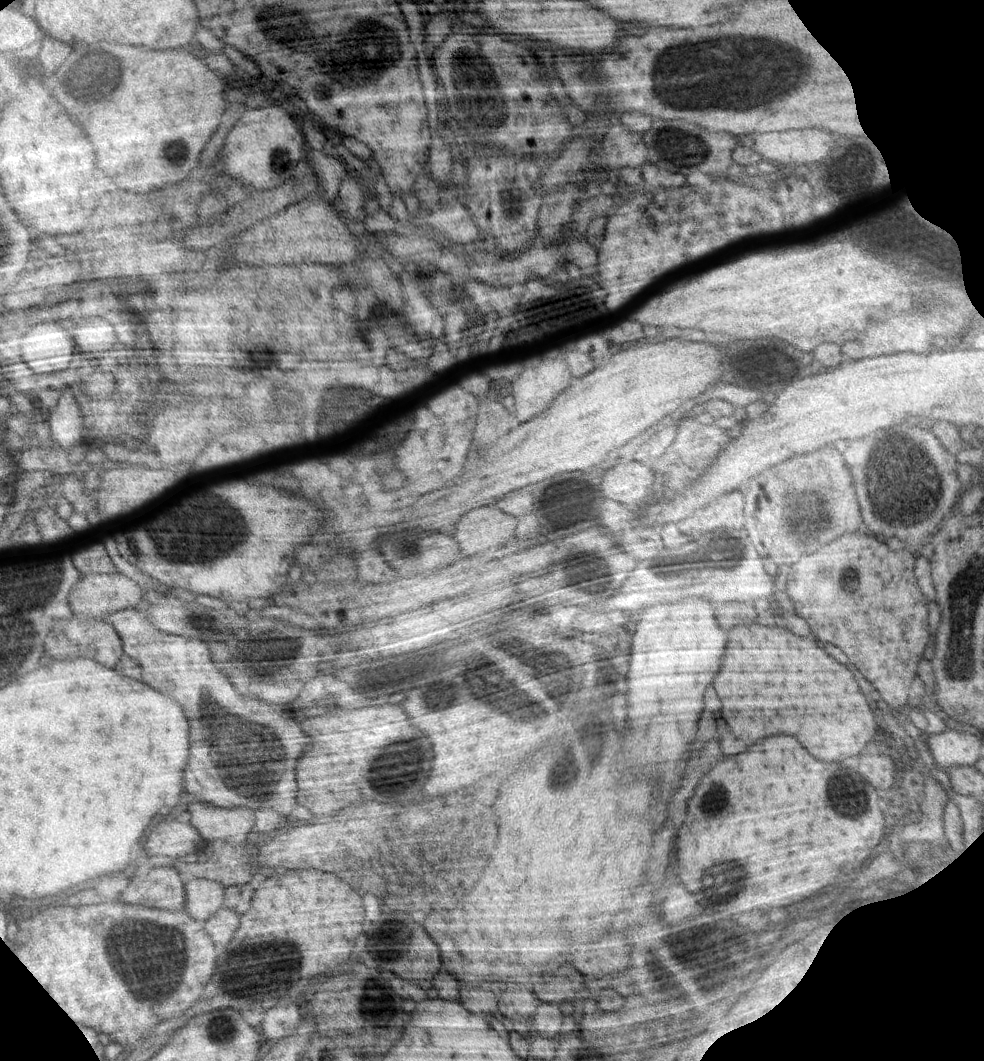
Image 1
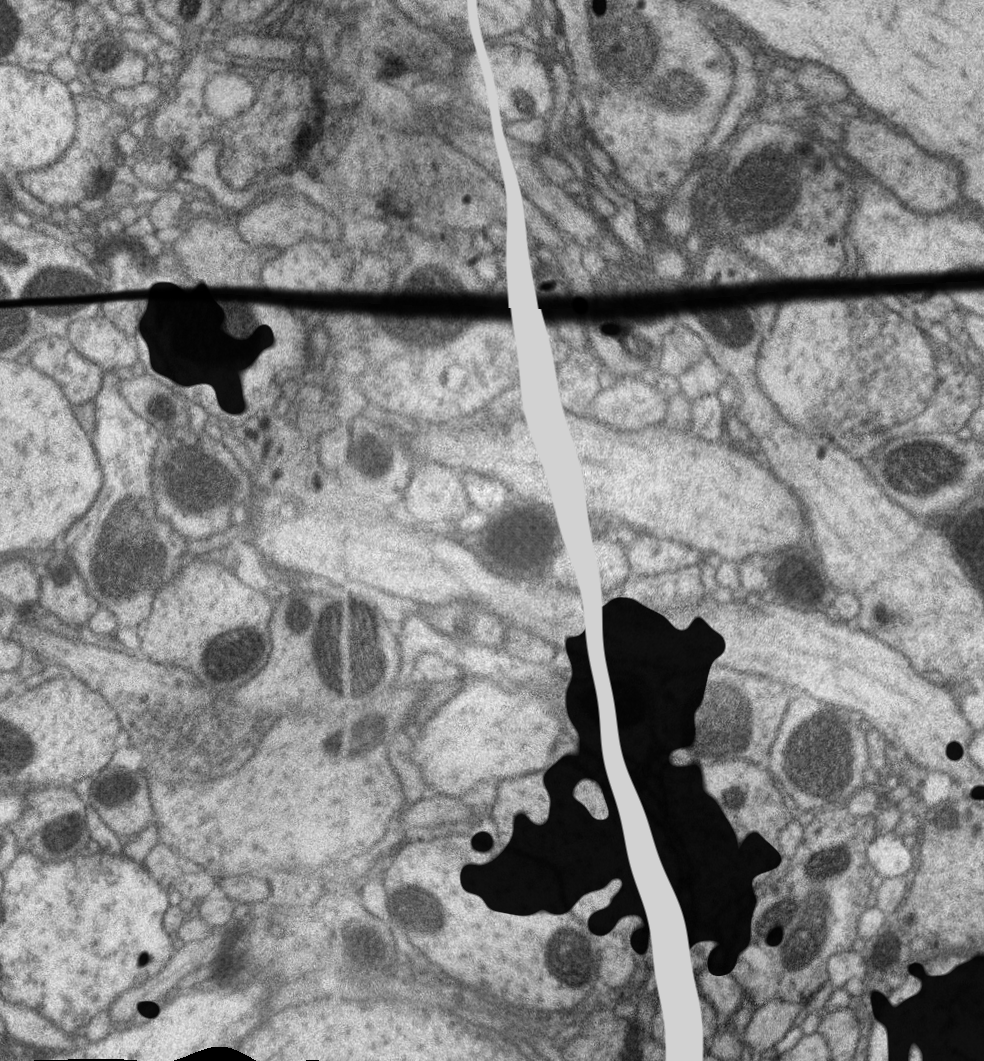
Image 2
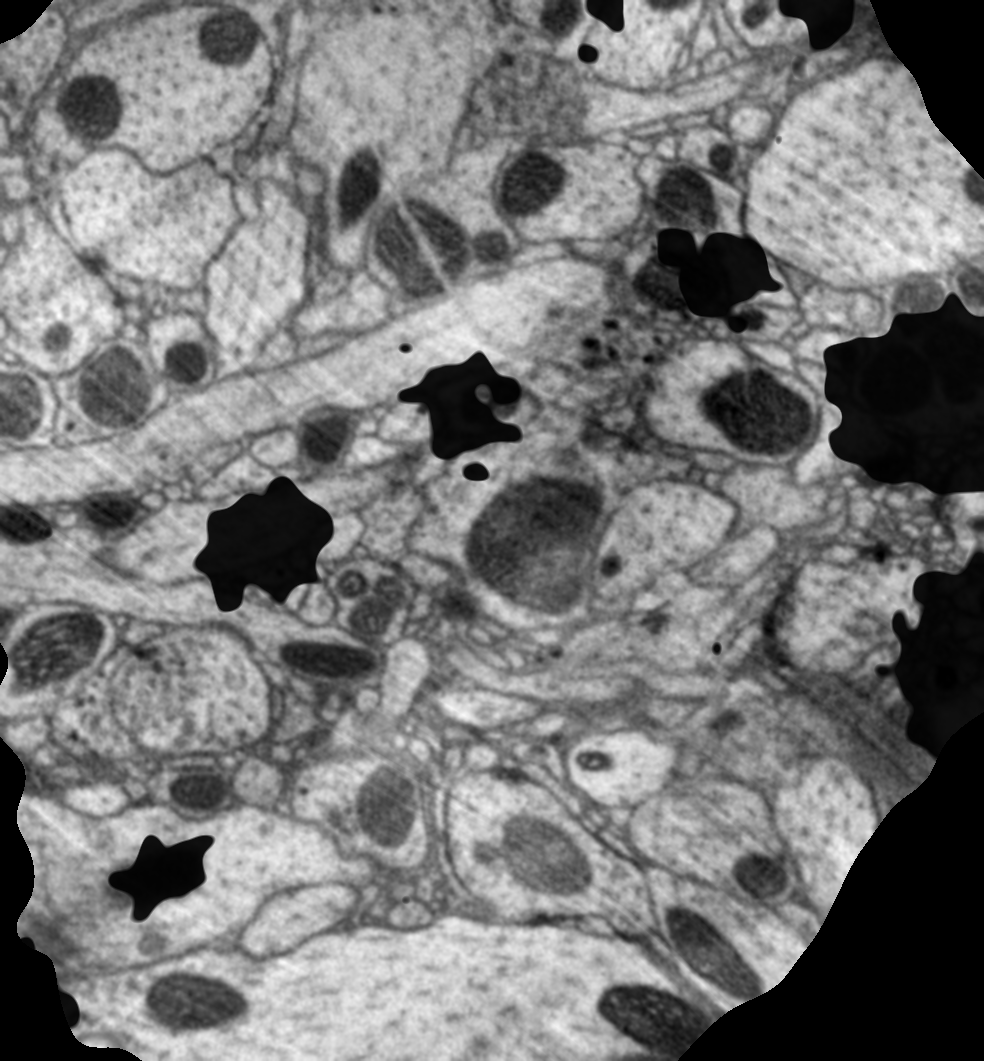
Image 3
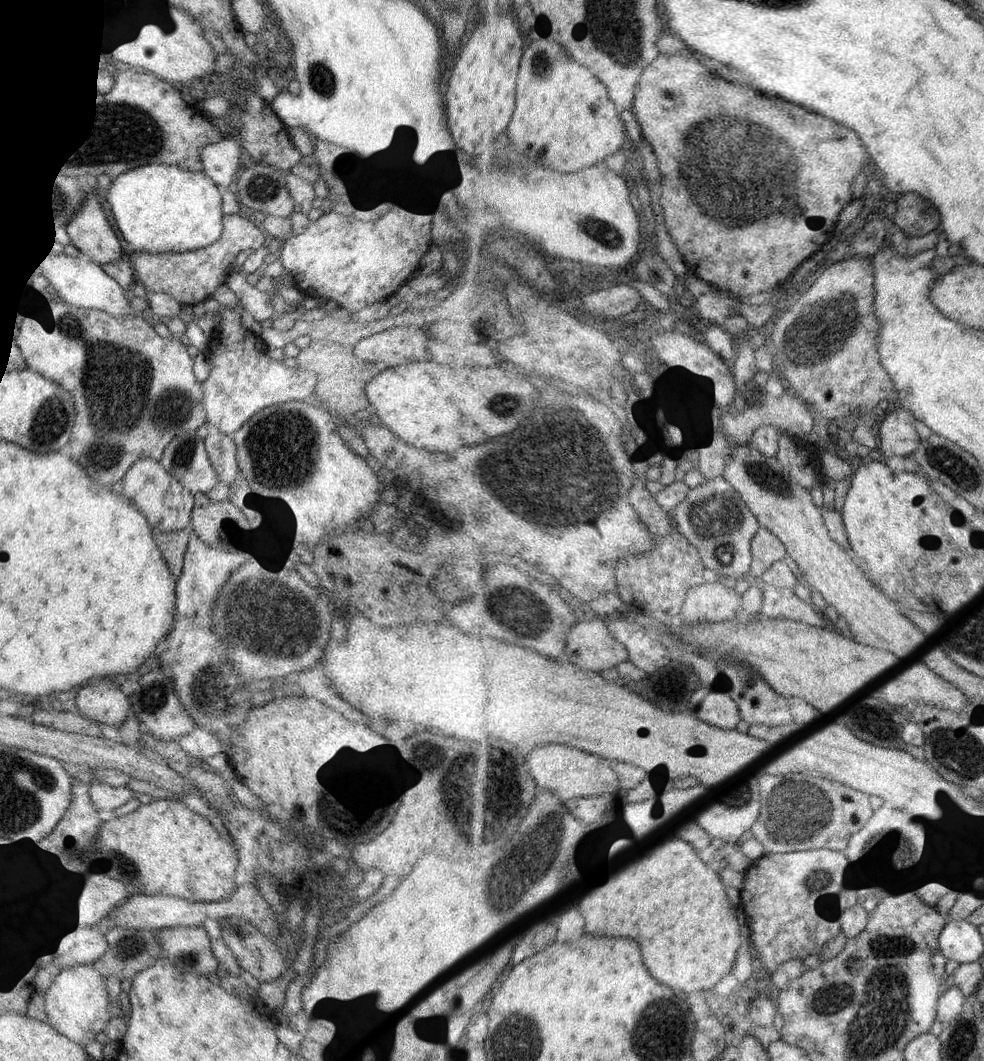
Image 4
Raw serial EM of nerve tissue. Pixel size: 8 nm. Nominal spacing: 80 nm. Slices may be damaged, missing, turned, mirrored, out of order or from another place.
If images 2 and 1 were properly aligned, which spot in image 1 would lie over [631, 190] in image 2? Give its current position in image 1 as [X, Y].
[402, 169]

